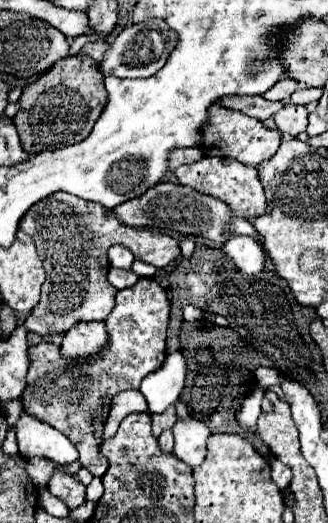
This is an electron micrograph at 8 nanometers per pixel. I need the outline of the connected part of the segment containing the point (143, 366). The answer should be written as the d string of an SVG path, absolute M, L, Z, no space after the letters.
M141 277L133 287L117 293L117 303L105 319L109 333L109 347L105 351L83 359L65 359L55 343L39 343L29 349L31 367L27 373L27 387L21 395L23 407L29 415L65 433L77 447L81 465L87 467L93 477L103 477L109 467L99 453L101 439L95 437L93 417L97 417L103 399L111 403L117 393L139 389L143 377L163 365L169 307L165 289L155 279Z

